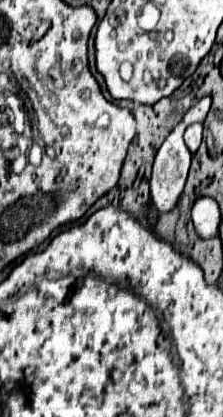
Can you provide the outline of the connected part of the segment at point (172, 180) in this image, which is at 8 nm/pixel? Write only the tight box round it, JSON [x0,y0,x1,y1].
[151,124,191,212]

